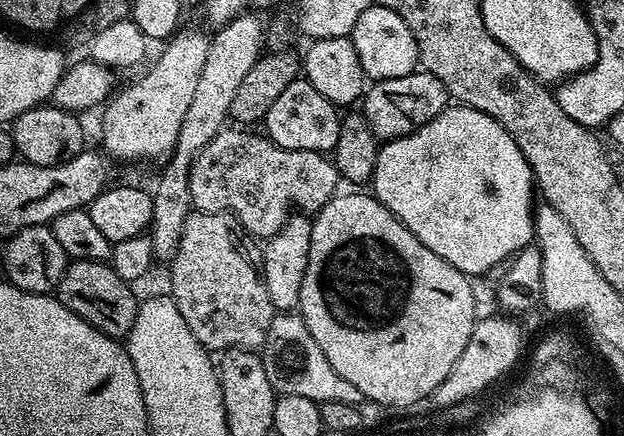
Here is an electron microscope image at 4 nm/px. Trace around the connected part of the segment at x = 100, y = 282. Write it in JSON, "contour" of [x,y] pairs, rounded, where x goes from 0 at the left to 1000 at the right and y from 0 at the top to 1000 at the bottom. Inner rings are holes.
{"contour":[[[112,596],[93,649],[90,686],[170,771],[200,775],[212,757],[212,739],[218,739],[224,695],[223,681],[215,681],[208,661],[213,658],[196,642],[175,603],[162,596]]]}

